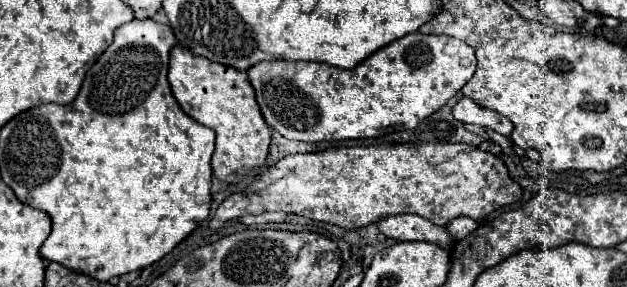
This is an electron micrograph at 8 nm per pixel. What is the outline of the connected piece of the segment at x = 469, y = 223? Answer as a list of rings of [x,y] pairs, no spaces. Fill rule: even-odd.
[[[462,215],[462,217],[452,219],[452,221],[446,225],[446,231],[448,231],[454,239],[460,239],[460,237],[466,237],[468,233],[472,233],[476,227],[478,227],[478,221],[476,221],[476,219]]]

